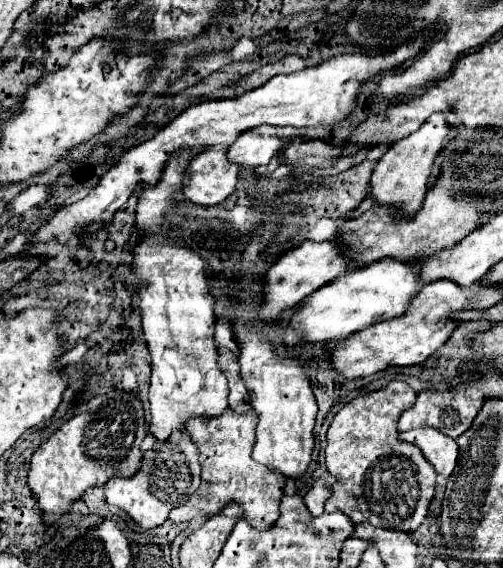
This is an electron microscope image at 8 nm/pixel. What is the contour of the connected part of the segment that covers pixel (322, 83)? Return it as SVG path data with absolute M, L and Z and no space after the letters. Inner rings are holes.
M428 37L414 39L410 43L404 43L396 47L388 55L336 55L316 67L306 67L296 73L288 75L276 75L276 79L270 79L264 83L264 87L258 87L256 91L248 91L234 99L218 99L218 101L204 101L198 105L188 107L184 113L180 113L174 121L170 121L164 129L160 129L152 139L146 143L132 147L128 153L120 157L120 161L100 179L98 187L86 195L84 199L66 205L54 213L54 217L42 225L32 241L48 241L56 237L58 241L70 245L74 251L74 257L80 261L82 267L86 267L92 261L92 253L80 247L78 243L78 227L90 225L94 221L106 223L112 219L112 215L128 201L130 193L144 181L144 183L156 183L160 179L160 173L170 157L170 153L178 149L192 149L192 147L210 147L210 145L232 145L236 137L252 127L258 125L290 125L290 127L312 127L312 125L334 125L342 119L346 119L354 109L354 99L360 91L360 83L374 77L376 73L390 71L398 65L402 65L406 59L414 57L424 41Z

